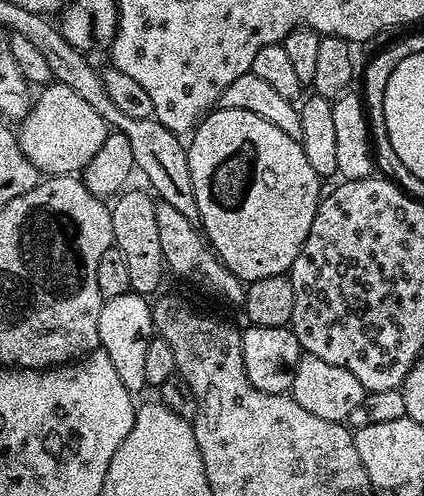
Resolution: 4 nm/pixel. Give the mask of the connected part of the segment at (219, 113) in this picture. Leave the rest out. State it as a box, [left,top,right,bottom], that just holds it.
[186,107,321,284]

